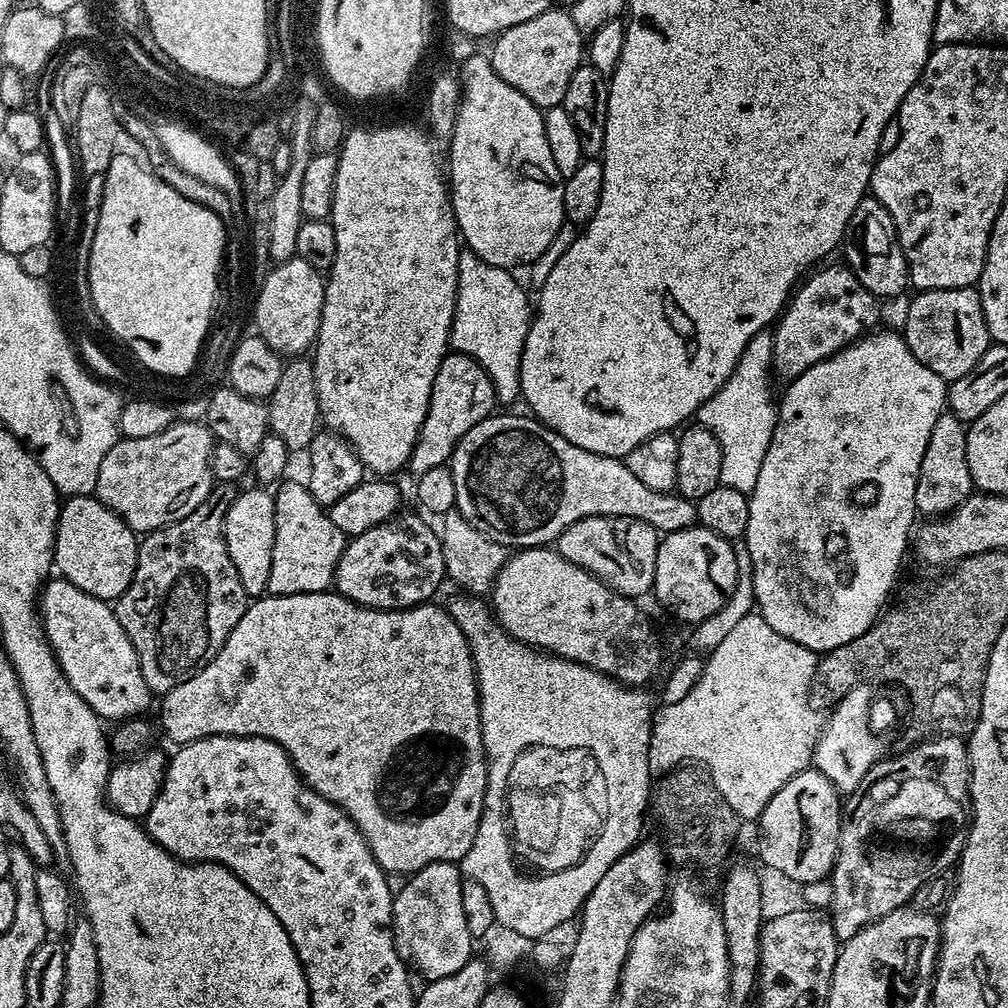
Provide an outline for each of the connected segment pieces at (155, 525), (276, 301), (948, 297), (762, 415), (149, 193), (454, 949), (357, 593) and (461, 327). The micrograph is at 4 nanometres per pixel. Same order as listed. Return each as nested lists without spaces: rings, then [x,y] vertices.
[[[188,420],[181,424],[180,421],[174,422],[161,435],[117,440],[114,446],[110,446],[110,454],[102,458],[102,470],[98,470],[94,493],[96,499],[101,500],[111,512],[116,512],[137,534],[156,532],[167,524],[176,524],[186,518],[214,490],[210,463],[214,437],[208,431],[207,423],[199,423],[191,424]]]
[[[298,255],[277,263],[265,276],[254,305],[255,331],[281,358],[303,357],[307,353],[304,351],[315,345],[322,318],[325,283],[322,273],[314,270],[310,262],[302,262]]]
[[[975,287],[955,288],[954,290],[917,291],[916,297],[908,304],[908,313],[904,316],[902,335],[906,346],[934,374],[946,382],[970,374],[974,366],[986,354],[990,346],[990,337],[986,318],[982,310],[979,291]]]
[[[765,330],[759,332],[754,338],[750,338],[750,342],[746,346],[746,350],[742,354],[740,361],[734,366],[734,370],[730,374],[730,378],[721,388],[710,397],[695,414],[695,419],[706,430],[710,430],[714,434],[714,438],[718,438],[718,446],[722,446],[722,474],[720,475],[721,485],[738,490],[745,494],[750,494],[754,490],[754,482],[758,482],[758,470],[762,467],[762,458],[766,458],[766,450],[770,446],[770,438],[772,431],[776,425],[776,410],[777,405],[774,403],[774,396],[772,400],[772,380],[774,381],[774,369],[772,366],[772,332]]]
[[[118,154],[110,162],[107,172],[104,173],[105,176],[105,192],[102,194],[101,210],[98,214],[98,224],[97,230],[94,231],[93,245],[90,246],[90,254],[88,260],[88,275],[86,277],[86,287],[88,290],[88,295],[90,297],[91,307],[94,309],[97,316],[100,317],[100,323],[105,329],[109,328],[114,335],[117,336],[119,343],[125,348],[133,347],[135,353],[141,356],[143,363],[151,365],[152,368],[159,369],[159,371],[164,371],[167,373],[178,373],[181,370],[181,366],[187,361],[190,361],[192,355],[194,354],[194,342],[200,341],[200,335],[202,334],[202,326],[208,322],[213,323],[214,315],[212,315],[212,307],[216,304],[216,290],[214,288],[215,284],[222,280],[222,257],[225,255],[225,247],[222,245],[222,240],[220,242],[220,235],[226,232],[226,226],[222,223],[219,218],[216,217],[214,213],[210,210],[206,210],[206,206],[198,206],[198,202],[190,202],[190,198],[182,198],[182,194],[178,194],[174,190],[170,190],[170,186],[166,186],[166,182],[162,182],[152,171],[150,171],[139,159],[135,160],[132,156],[124,156],[124,154]]]
[[[438,862],[437,864],[431,864],[426,866],[422,870],[411,873],[407,877],[405,882],[405,889],[400,894],[394,897],[392,902],[392,923],[394,925],[394,939],[398,945],[399,951],[403,953],[409,961],[410,959],[416,963],[416,968],[420,972],[425,972],[425,977],[437,980],[442,978],[446,974],[454,974],[454,970],[462,970],[462,966],[466,966],[466,962],[473,959],[474,952],[472,952],[472,944],[474,944],[474,938],[470,934],[470,930],[466,930],[466,914],[462,914],[462,886],[460,881],[462,879],[462,873],[455,863],[452,862]]]
[[[405,514],[397,515],[395,518],[387,520],[385,524],[374,526],[374,530],[366,530],[366,534],[358,534],[351,537],[344,545],[344,553],[336,567],[336,579],[334,581],[335,591],[341,596],[345,596],[350,602],[361,604],[367,608],[377,608],[377,610],[398,610],[399,608],[417,608],[420,604],[429,603],[433,599],[432,595],[440,588],[440,583],[445,583],[446,573],[444,570],[444,559],[442,558],[442,546],[440,538],[435,527],[431,528],[424,520],[419,520],[416,516],[404,516]]]
[[[464,250],[458,258],[458,290],[456,291],[456,309],[452,319],[450,344],[455,351],[474,358],[486,370],[490,382],[496,391],[497,401],[501,405],[508,404],[520,396],[520,363],[522,350],[526,342],[528,327],[532,325],[533,305],[528,304],[528,296],[524,288],[515,280],[513,273],[506,268],[490,266],[478,254]]]

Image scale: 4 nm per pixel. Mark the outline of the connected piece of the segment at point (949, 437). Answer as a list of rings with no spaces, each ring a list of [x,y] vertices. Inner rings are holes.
[[[943,411],[930,430],[930,442],[926,454],[922,454],[922,466],[916,483],[914,502],[917,513],[924,518],[939,518],[948,515],[969,496],[974,485],[970,478],[970,466],[966,466],[966,438],[968,430],[965,421],[959,420],[953,412]]]

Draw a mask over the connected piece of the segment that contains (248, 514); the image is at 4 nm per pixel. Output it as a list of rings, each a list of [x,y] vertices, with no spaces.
[[[255,487],[249,492],[242,493],[241,496],[231,497],[228,513],[224,519],[226,550],[230,554],[230,562],[234,562],[234,570],[238,570],[238,578],[249,598],[259,598],[268,592],[270,562],[274,558],[274,526],[276,525],[275,495],[263,487]]]

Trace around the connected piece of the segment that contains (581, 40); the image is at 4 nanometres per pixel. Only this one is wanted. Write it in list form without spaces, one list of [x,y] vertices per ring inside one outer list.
[[[559,6],[548,8],[526,22],[518,22],[518,26],[510,26],[495,37],[494,43],[490,51],[493,70],[541,110],[563,105],[566,86],[570,86],[574,70],[580,68],[586,56],[586,40],[578,26],[574,26],[571,11],[563,12]]]

